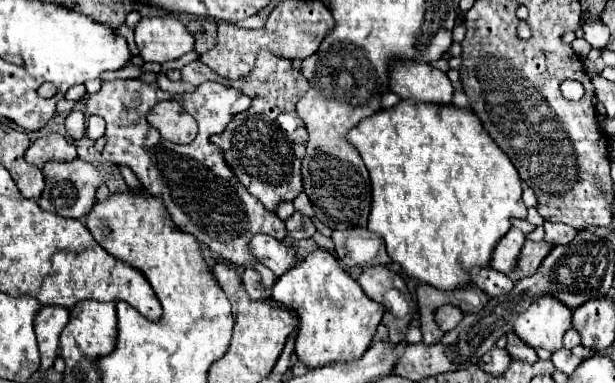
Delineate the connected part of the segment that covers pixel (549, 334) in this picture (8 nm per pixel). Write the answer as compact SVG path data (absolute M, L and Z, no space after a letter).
M556 297L536 299L520 317L516 319L514 331L530 347L544 347L556 351L562 347L562 337L570 329L572 311Z

